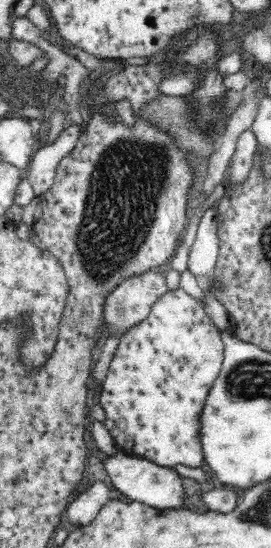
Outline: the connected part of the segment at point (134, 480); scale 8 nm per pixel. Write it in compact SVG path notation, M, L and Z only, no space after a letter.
M126 453L107 455L102 461L112 484L128 499L139 501L157 510L181 510L186 506L186 487L182 475L175 467L158 465L150 459L130 456Z

